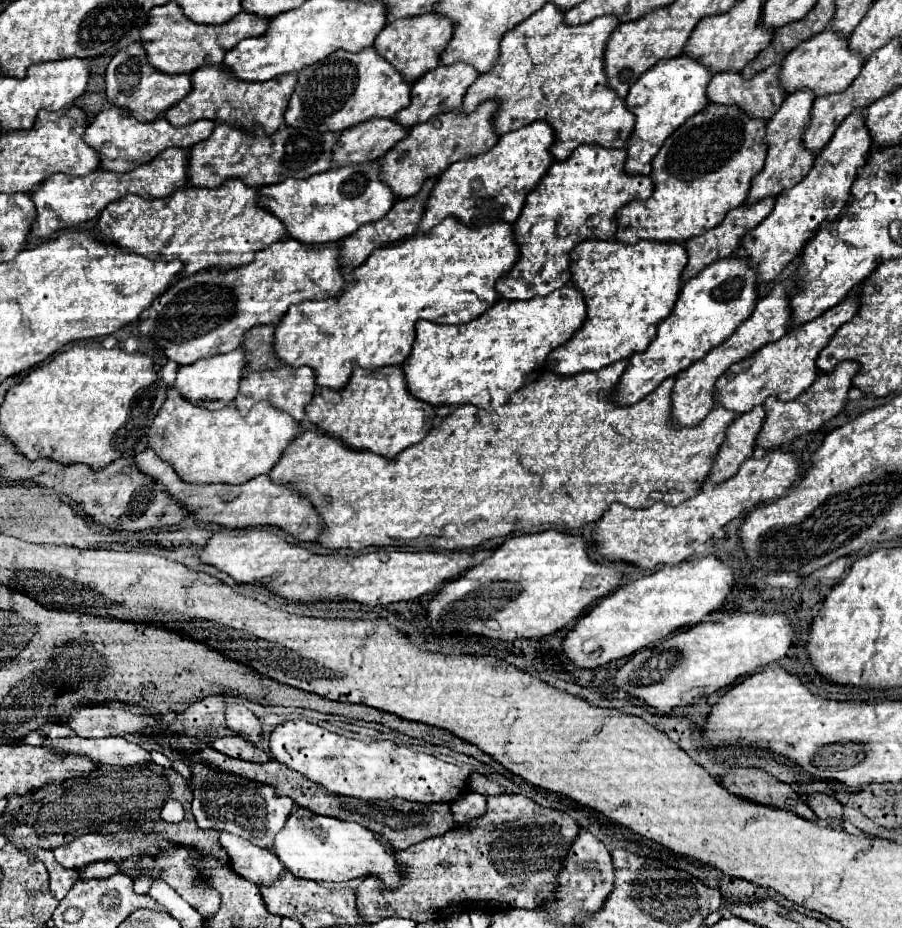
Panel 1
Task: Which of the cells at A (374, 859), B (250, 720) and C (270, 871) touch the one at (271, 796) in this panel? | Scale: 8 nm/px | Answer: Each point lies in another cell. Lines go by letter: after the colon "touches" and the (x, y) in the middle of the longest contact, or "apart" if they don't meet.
A: touches (281, 829)
B: apart
C: touches (247, 840)

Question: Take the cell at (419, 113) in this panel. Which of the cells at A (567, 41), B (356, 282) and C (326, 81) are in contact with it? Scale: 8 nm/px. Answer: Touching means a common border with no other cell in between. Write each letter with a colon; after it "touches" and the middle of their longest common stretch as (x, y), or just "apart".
A: touches (466, 92)
B: apart
C: touches (407, 105)

